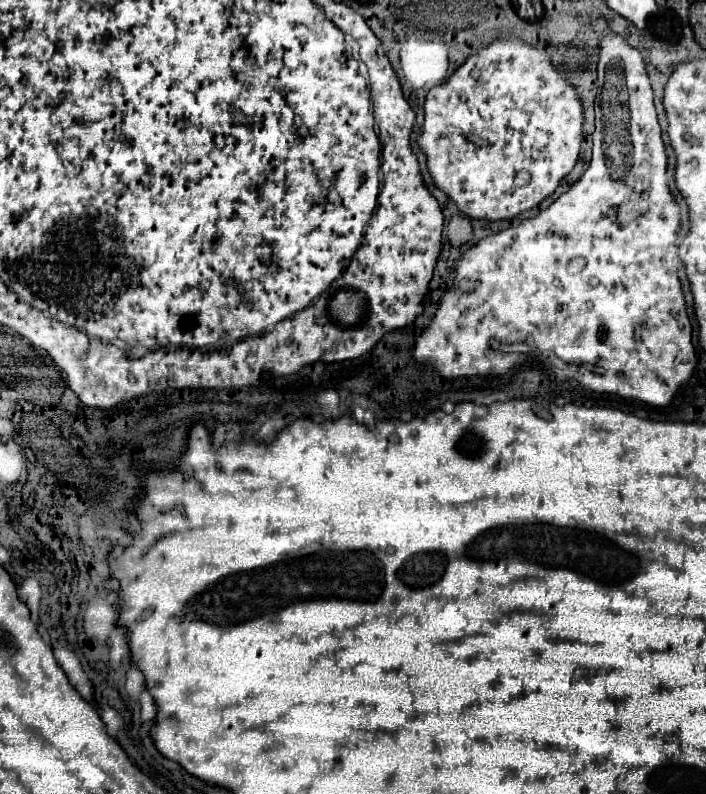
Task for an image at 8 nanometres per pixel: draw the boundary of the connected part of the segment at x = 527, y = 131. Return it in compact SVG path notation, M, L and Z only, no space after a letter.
M514 36L482 48L478 54L470 56L450 80L434 86L426 96L424 112L426 120L418 144L428 158L432 180L454 200L458 210L470 218L504 220L538 206L578 162L582 144L582 102L576 90L562 72L552 66L542 48L530 46Z

